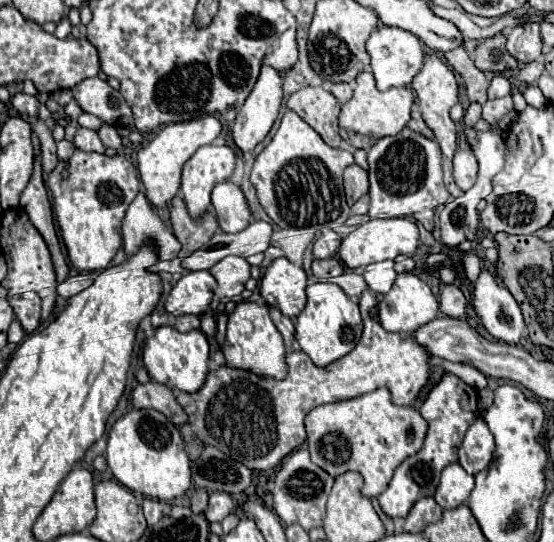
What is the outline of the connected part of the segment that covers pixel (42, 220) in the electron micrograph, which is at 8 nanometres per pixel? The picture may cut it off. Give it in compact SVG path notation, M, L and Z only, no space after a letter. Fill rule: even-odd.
M41 162L35 164L35 172L33 172L27 188L21 194L21 208L27 210L33 226L45 238L45 242L49 246L49 252L51 252L51 258L53 258L55 272L57 272L57 282L63 282L69 276L69 266L67 266L67 260L65 260L65 256L61 252L59 238L55 234L53 212L51 212L51 204L49 204L45 182L41 178Z

